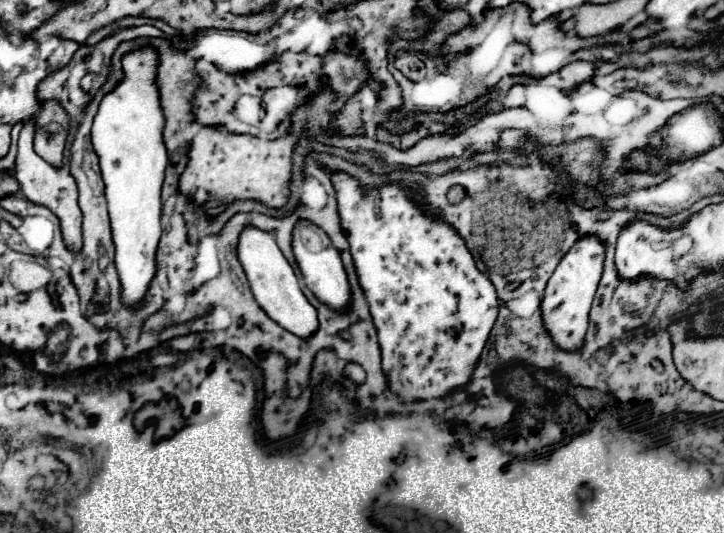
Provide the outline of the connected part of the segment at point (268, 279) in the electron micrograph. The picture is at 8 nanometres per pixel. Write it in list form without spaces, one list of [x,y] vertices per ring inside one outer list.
[[[252,226],[244,228],[240,234],[240,242],[238,242],[238,258],[244,266],[252,294],[254,294],[256,302],[260,304],[260,308],[274,322],[278,322],[284,330],[296,334],[298,338],[310,338],[310,334],[314,334],[314,330],[318,330],[318,312],[308,302],[304,292],[300,290],[298,278],[296,278],[292,266],[288,264],[288,260],[284,258],[284,254],[278,250],[274,236],[264,230],[252,228]]]

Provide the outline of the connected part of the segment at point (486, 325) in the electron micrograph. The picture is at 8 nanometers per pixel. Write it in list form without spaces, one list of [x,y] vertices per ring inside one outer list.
[[[344,172],[332,174],[332,182],[338,194],[342,228],[350,234],[350,252],[358,280],[378,330],[382,368],[386,374],[398,372],[398,378],[390,388],[402,402],[416,402],[444,398],[450,390],[466,386],[498,316],[500,304],[492,282],[476,268],[474,258],[458,232],[446,222],[428,218],[424,208],[416,206],[414,200],[410,200],[410,194],[400,186],[390,184],[364,190],[356,178]]]

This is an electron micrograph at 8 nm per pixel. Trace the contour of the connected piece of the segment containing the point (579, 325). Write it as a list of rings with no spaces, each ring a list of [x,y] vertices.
[[[586,236],[578,240],[570,252],[560,260],[554,270],[542,298],[542,322],[552,342],[566,352],[580,350],[584,346],[584,336],[588,330],[588,312],[592,306],[592,298],[596,294],[604,264],[604,246],[596,236]]]

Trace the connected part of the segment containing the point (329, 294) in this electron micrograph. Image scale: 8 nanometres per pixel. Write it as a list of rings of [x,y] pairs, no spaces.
[[[300,220],[294,228],[294,244],[292,246],[294,246],[296,262],[302,270],[304,282],[312,290],[312,294],[320,302],[326,302],[326,306],[330,306],[332,310],[346,310],[346,302],[350,302],[350,284],[346,278],[346,270],[344,270],[344,264],[340,260],[340,254],[332,246],[326,232],[322,232],[312,222]]]

